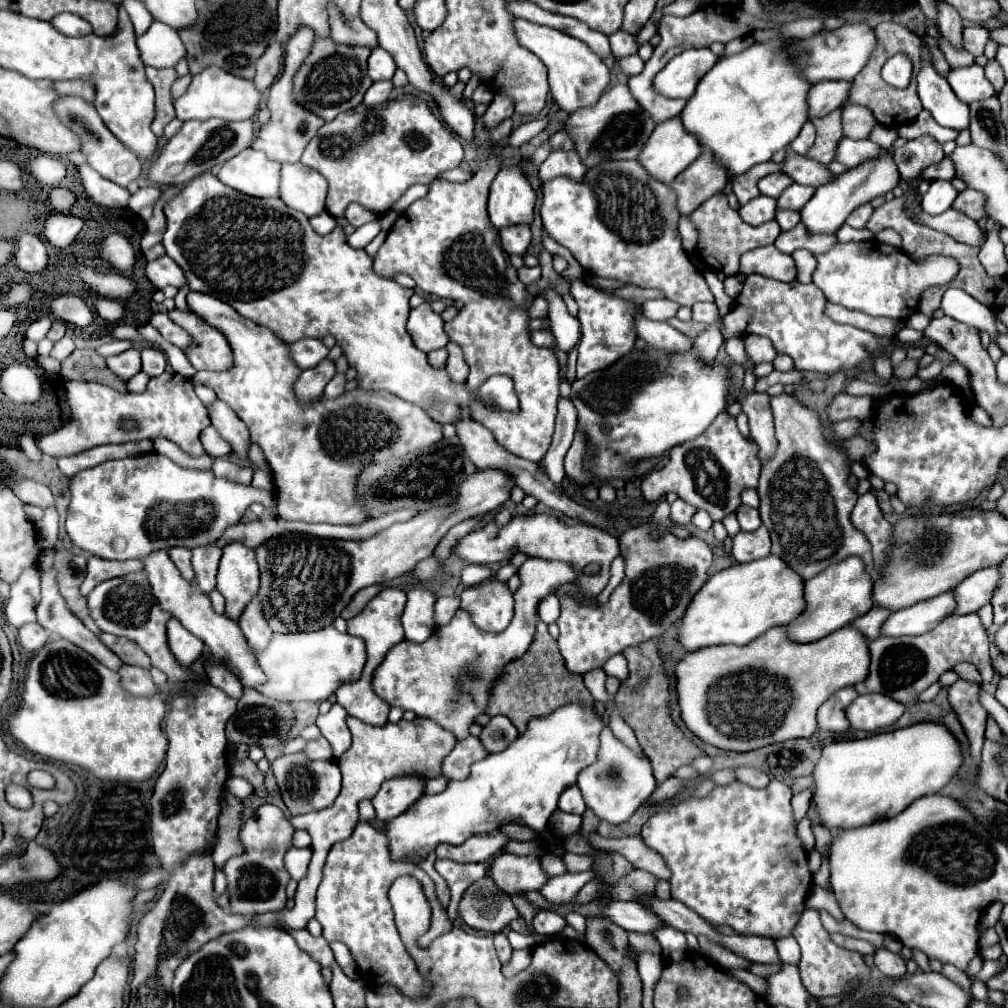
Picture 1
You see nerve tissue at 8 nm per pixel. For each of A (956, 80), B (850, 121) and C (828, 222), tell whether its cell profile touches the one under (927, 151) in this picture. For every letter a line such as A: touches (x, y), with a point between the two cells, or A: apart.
A: apart
B: apart
C: touches (895, 163)

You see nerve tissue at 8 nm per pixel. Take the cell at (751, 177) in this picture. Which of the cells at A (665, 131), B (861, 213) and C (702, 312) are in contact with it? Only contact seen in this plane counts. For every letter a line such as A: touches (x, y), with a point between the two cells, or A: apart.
A: apart
B: apart
C: apart

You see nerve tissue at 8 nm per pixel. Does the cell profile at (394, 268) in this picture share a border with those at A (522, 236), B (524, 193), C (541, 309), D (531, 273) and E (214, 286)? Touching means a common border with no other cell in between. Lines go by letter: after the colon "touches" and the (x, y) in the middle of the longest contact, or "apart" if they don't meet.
A: touches (500, 243)
B: touches (487, 201)
C: touches (527, 309)
D: touches (519, 279)
E: touches (492, 405)

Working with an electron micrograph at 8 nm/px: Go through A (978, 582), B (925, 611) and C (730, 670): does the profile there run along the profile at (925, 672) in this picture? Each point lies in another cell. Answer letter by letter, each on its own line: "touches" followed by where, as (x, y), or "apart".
A: touches (963, 614)
B: touches (918, 634)
C: touches (868, 666)

